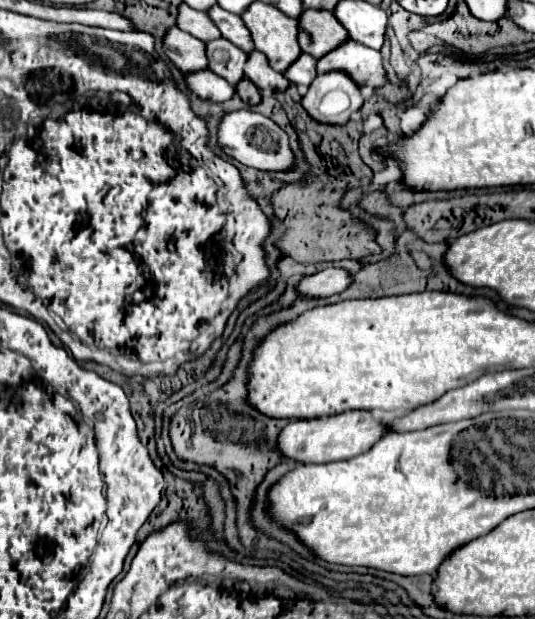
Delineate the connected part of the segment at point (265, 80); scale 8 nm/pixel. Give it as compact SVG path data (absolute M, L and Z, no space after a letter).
M258 50L248 54L248 62L244 66L246 78L250 78L260 90L270 90L270 92L284 92L290 82L284 78L284 74L274 72L266 60L266 56Z

